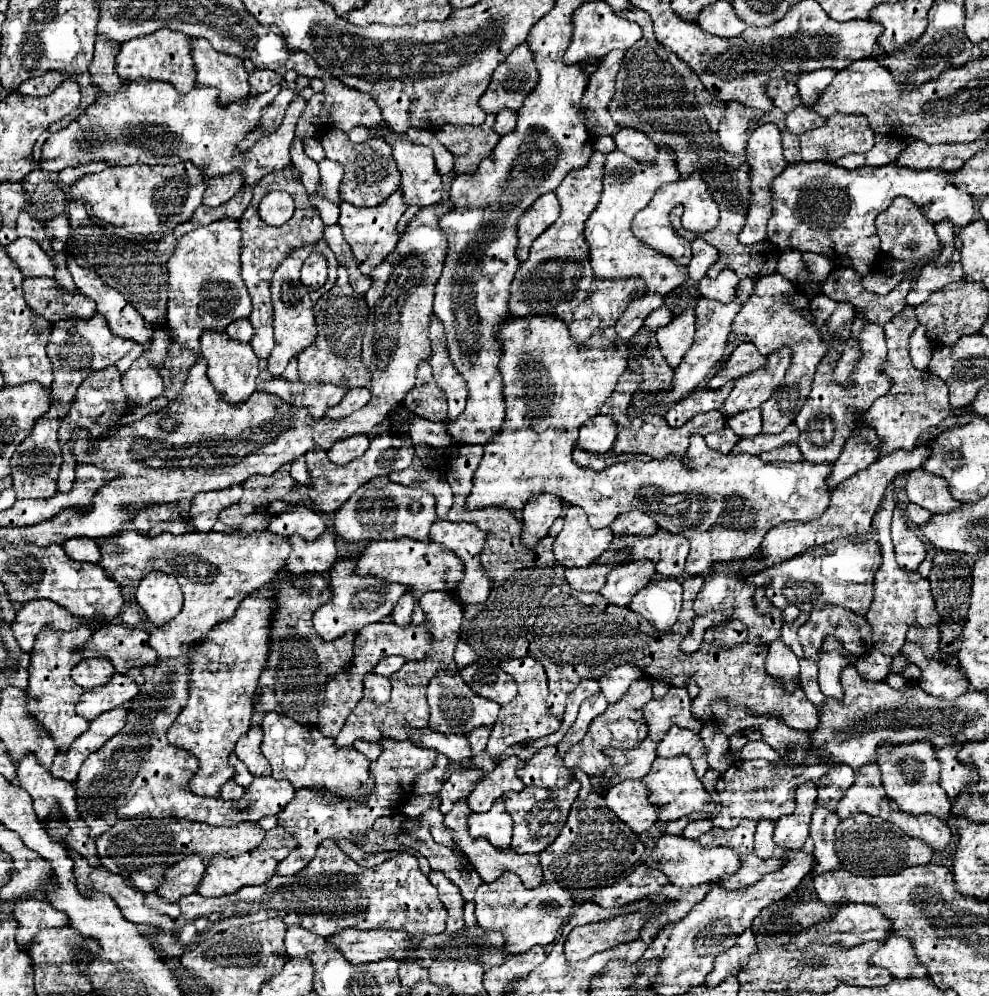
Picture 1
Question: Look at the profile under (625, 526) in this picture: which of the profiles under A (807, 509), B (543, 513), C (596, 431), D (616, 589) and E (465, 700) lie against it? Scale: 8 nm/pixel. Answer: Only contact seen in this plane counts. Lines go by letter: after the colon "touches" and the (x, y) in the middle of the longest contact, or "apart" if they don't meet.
A: touches (640, 510)
B: apart
C: apart
D: apart
E: apart

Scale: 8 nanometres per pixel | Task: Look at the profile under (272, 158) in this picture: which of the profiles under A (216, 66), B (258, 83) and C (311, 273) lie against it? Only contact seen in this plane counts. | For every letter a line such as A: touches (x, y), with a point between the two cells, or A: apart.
A: touches (217, 95)
B: touches (266, 91)
C: apart

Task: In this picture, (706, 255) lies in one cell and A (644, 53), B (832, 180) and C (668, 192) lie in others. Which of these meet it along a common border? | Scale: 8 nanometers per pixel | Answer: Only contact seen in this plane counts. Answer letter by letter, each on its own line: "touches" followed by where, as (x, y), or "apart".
A: touches (712, 246)
B: apart
C: touches (691, 254)

